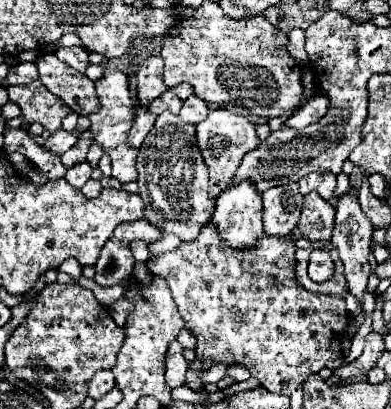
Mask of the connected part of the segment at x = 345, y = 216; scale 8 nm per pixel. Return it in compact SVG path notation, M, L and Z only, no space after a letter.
M353 189L339 197L335 209L337 209L337 213L335 213L335 229L333 229L331 243L333 243L333 247L337 247L339 257L341 257L343 265L345 265L345 277L347 277L349 293L353 293L361 301L363 299L363 291L367 287L367 277L369 277L369 271L371 271L367 255L371 251L373 225L371 225L369 217L363 213L363 209L359 205L359 199L357 199L357 193Z

